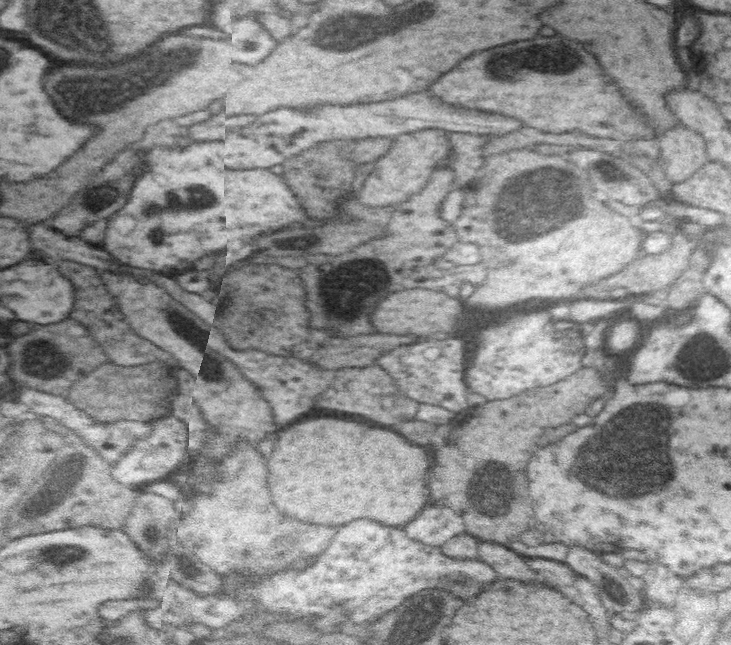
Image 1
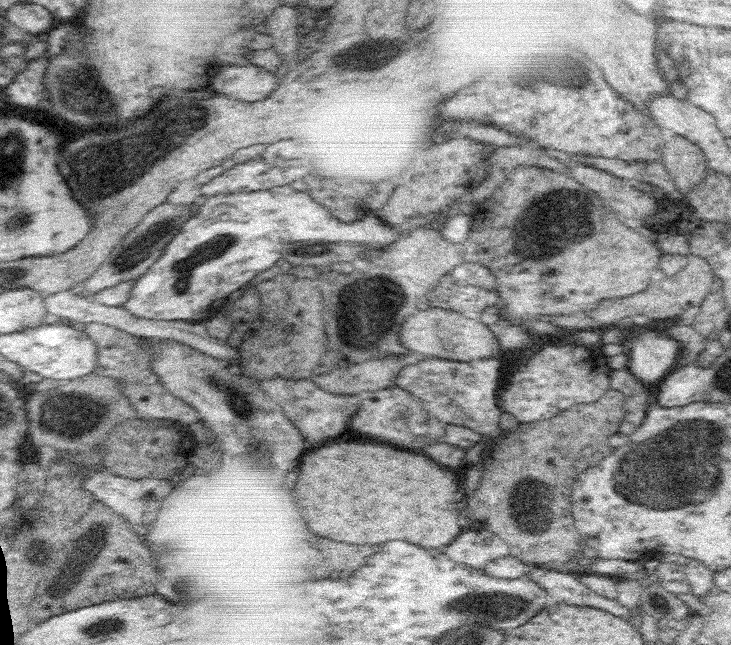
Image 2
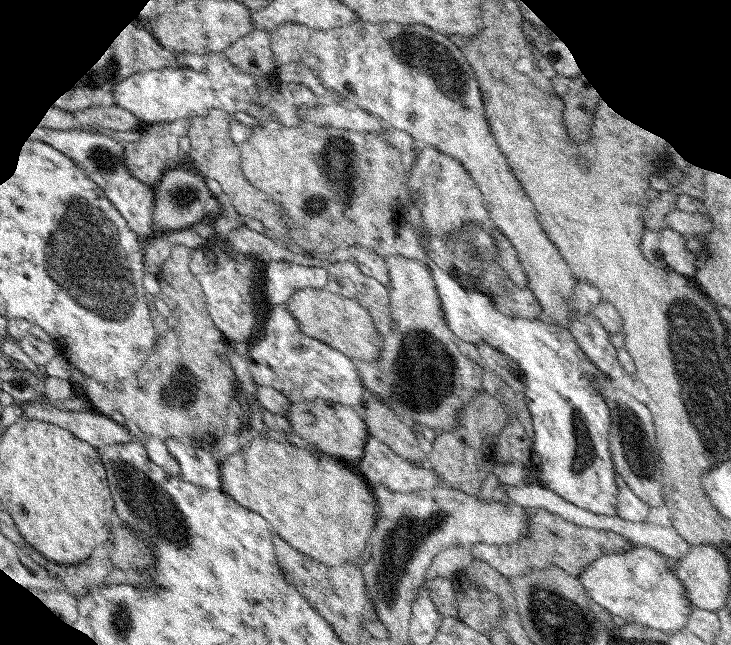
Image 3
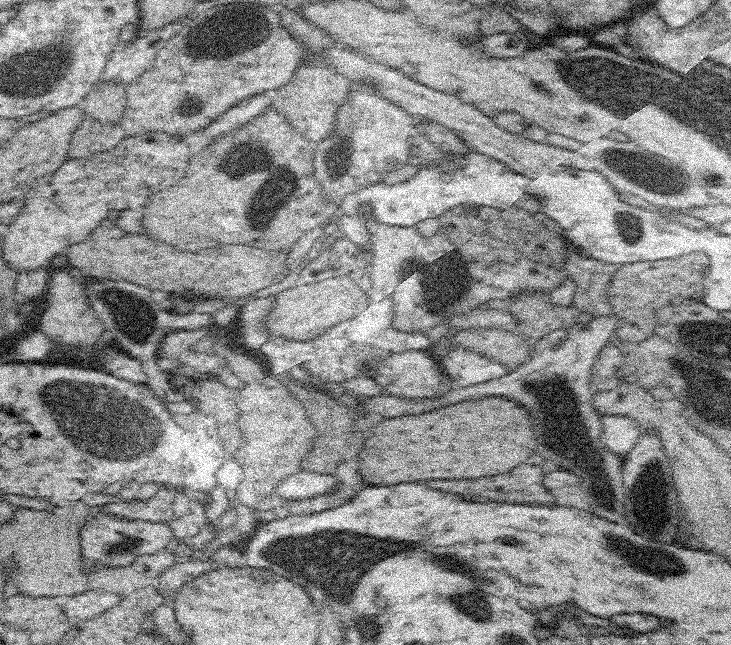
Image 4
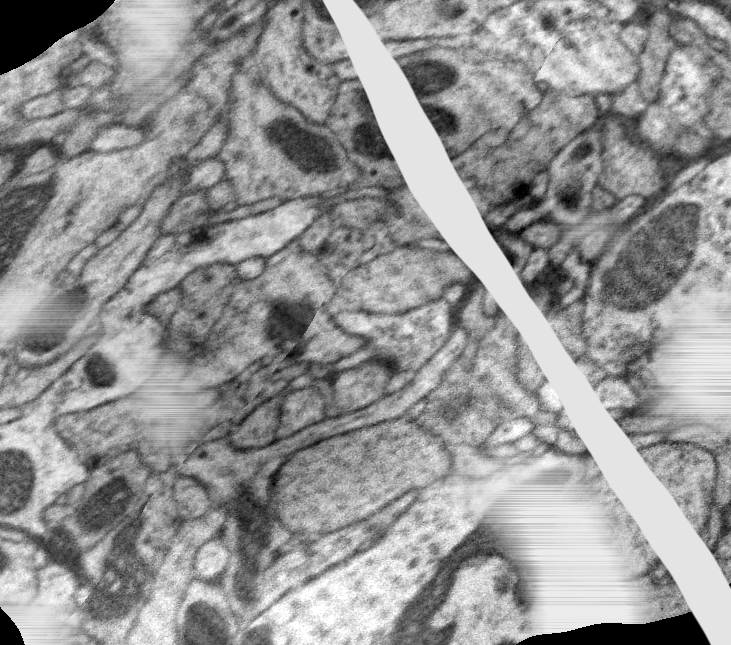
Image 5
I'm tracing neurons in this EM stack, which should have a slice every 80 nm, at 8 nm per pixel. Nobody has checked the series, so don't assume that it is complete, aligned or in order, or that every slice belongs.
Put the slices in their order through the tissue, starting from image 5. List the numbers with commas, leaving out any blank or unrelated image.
5, 4, 3, 2, 1

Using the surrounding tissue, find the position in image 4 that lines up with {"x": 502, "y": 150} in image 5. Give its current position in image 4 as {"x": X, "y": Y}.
{"x": 194, "y": 255}

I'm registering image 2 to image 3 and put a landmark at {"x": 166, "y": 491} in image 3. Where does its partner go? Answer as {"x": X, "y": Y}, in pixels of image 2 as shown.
{"x": 479, "y": 588}

